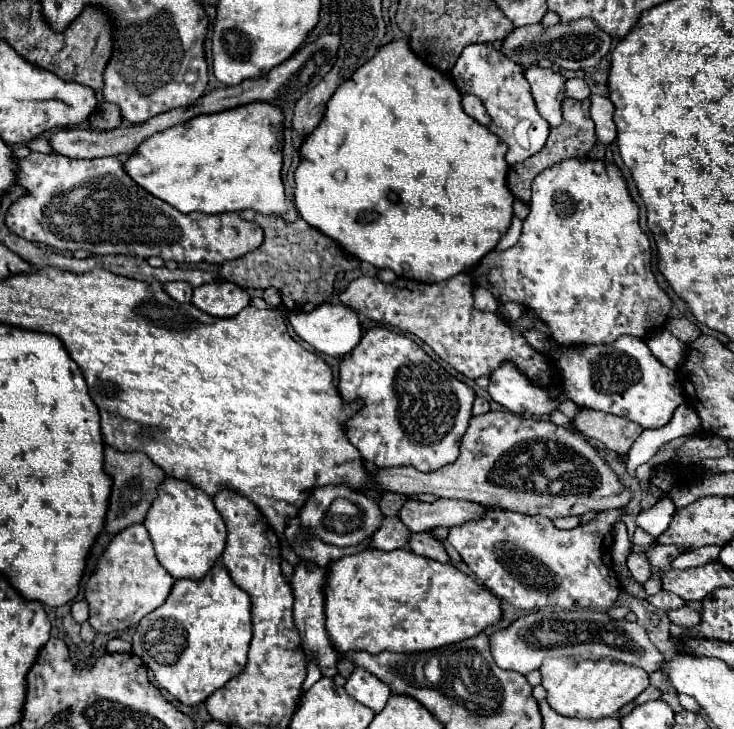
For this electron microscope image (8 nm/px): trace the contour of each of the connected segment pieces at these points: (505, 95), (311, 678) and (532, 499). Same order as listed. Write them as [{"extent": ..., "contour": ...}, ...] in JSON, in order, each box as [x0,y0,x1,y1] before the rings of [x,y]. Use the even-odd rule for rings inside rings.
[{"extent":[452,45,550,165],"contour":[[[468,45],[452,69],[452,79],[460,93],[470,93],[482,99],[488,115],[492,117],[488,129],[508,145],[508,165],[522,163],[544,147],[550,135],[550,125],[538,113],[524,69],[518,63],[510,61],[492,45]]]},{"extent":[302,661,322,693],"contour":[[[310,661],[308,663],[308,677],[306,677],[306,681],[304,681],[302,685],[302,692],[305,693],[322,677],[322,673],[320,673],[320,667],[316,665],[316,661]]]},{"extent":[370,411,632,519],"contour":[[[508,411],[472,417],[460,443],[460,457],[440,471],[420,473],[412,465],[386,467],[370,473],[370,479],[376,491],[392,491],[406,497],[430,493],[548,519],[626,507],[632,499],[632,491],[620,483],[618,475],[582,433],[542,419],[524,419]],[[564,465],[572,465],[572,471],[566,471]]]}]

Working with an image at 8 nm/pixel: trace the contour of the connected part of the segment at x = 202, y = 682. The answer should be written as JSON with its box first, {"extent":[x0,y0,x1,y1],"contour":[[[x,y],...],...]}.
{"extent":[132,565,250,705],"contour":[[[214,565],[200,581],[180,579],[174,583],[166,603],[138,623],[132,653],[144,661],[158,685],[174,699],[198,705],[244,669],[250,637],[248,595],[232,583],[222,565]]]}

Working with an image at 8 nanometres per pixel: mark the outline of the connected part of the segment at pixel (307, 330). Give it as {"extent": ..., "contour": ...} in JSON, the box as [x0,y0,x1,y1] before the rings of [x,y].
{"extent":[288,303,362,357],"contour":[[[322,303],[320,307],[316,307],[310,313],[290,313],[288,319],[302,341],[306,341],[310,347],[314,347],[316,351],[330,355],[330,357],[344,357],[362,339],[362,327],[360,327],[356,313],[344,305]]]}

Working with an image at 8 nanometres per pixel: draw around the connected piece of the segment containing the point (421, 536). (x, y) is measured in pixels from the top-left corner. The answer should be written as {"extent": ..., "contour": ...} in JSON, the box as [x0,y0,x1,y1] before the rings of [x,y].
{"extent":[408,531,448,561],"contour":[[[426,531],[424,533],[410,533],[408,543],[410,543],[412,551],[418,553],[418,555],[424,555],[424,557],[430,557],[430,559],[436,559],[436,561],[448,561],[448,555],[446,555],[442,541],[434,539]]]}

